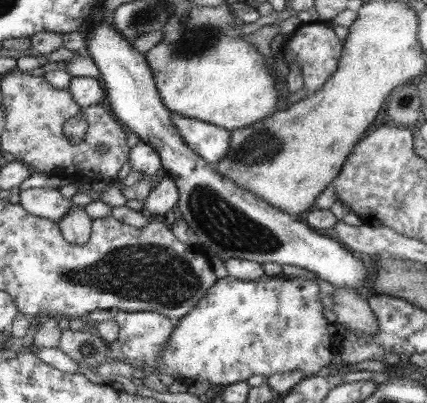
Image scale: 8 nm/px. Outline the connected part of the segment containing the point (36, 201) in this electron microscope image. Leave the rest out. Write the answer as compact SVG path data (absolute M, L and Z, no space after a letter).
M37 187L19 191L19 204L37 217L59 222L70 211L78 207L72 200L65 198L59 189Z

